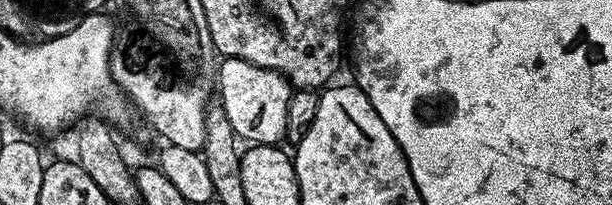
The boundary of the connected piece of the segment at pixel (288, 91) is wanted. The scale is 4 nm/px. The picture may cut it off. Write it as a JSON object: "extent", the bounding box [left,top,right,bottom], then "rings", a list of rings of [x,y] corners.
{"extent":[217,57,292,145],"rings":[[[236,57],[218,62],[217,97],[240,142],[247,141],[243,143],[251,145],[279,145],[287,135],[287,116],[292,92],[291,82],[277,71],[257,67]]]}

